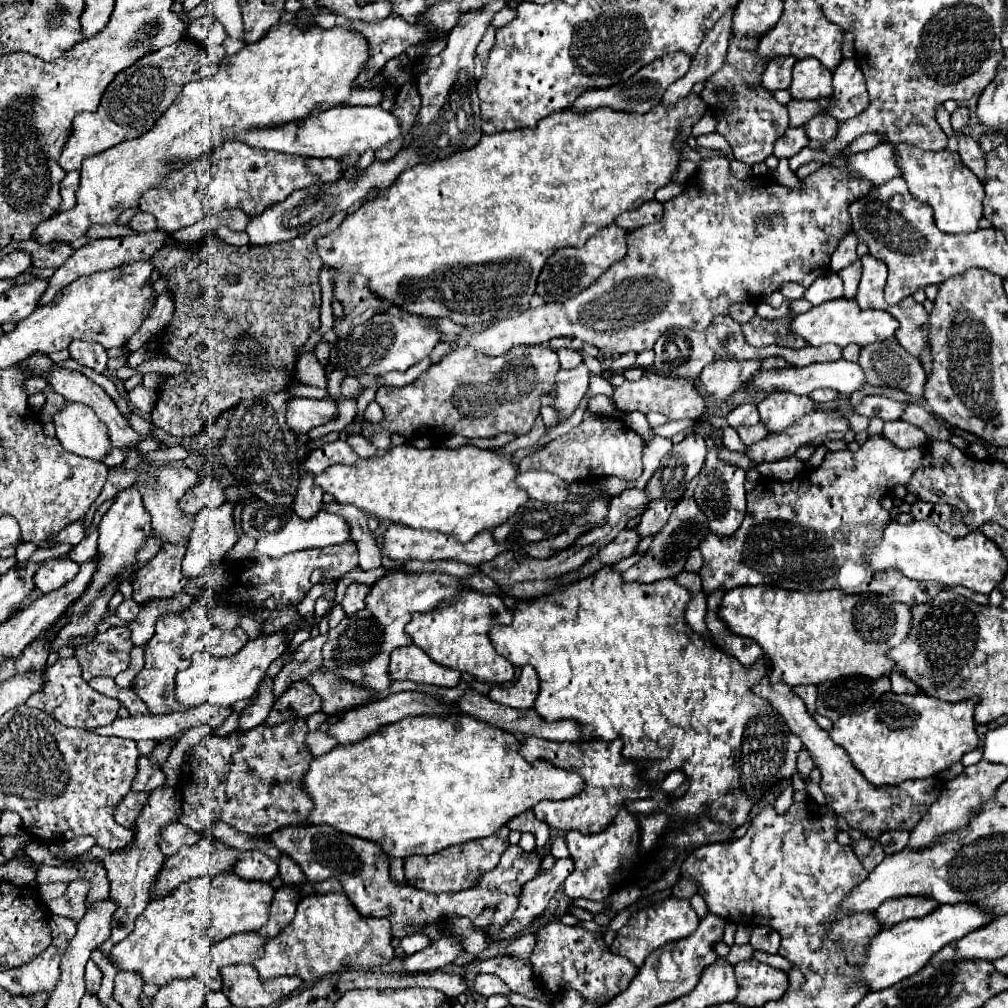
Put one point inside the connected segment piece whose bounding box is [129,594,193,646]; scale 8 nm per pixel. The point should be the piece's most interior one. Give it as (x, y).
(141, 628)

